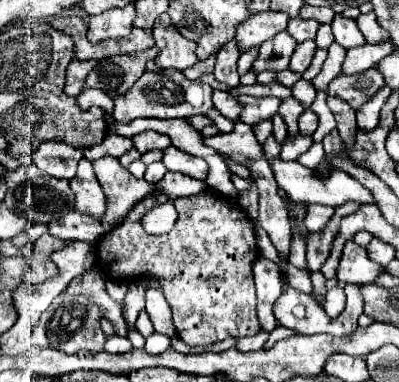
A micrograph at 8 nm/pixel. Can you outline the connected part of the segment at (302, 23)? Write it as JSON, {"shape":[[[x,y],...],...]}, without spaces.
{"shape":[[[291,18],[287,24],[287,32],[297,40],[297,42],[305,42],[315,38],[319,24],[315,20],[301,20],[301,18]]]}

